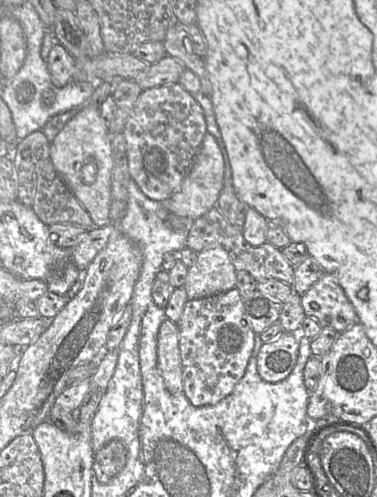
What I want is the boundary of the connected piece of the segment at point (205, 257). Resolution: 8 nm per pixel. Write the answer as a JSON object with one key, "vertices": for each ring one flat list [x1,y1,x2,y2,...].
{"vertices":[[222,247,197,253,195,263,188,268,183,288,189,300,196,300,236,288,237,271,228,252]]}

